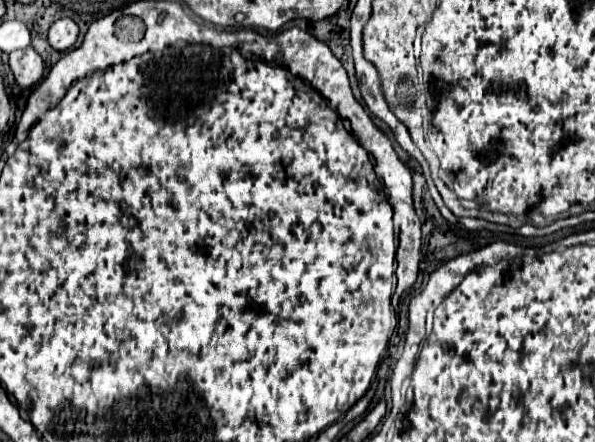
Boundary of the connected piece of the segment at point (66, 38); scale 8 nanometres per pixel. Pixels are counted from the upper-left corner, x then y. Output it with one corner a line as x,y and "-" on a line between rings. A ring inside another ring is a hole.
57,19
49,29
49,45
55,51
67,51
75,45
79,35
79,27
73,19

